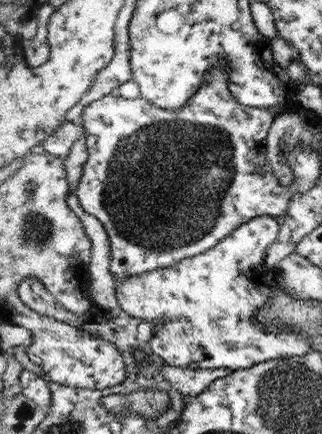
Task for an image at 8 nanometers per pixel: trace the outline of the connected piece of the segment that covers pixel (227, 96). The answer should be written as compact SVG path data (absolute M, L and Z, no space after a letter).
M217 67L217 70L211 72L210 79L203 83L199 92L183 108L159 108L158 105L153 104L143 96L136 99L126 99L118 93L106 96L103 100L98 100L85 109L82 122L88 130L90 157L76 195L81 199L83 208L102 220L109 231L113 247L111 271L115 273L119 284L129 281L131 277L136 275L147 275L147 273L153 273L159 269L171 268L181 263L182 260L205 254L213 247L217 247L223 239L227 238L227 235L231 235L242 224L249 223L251 219L262 216L282 218L286 214L291 194L289 189L285 188L279 182L278 177L274 175L266 157L268 130L271 128L274 118L283 110L283 105L278 104L275 108L250 109L231 96L228 84L227 67Z

